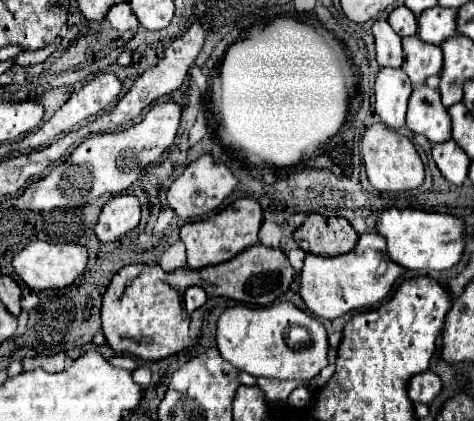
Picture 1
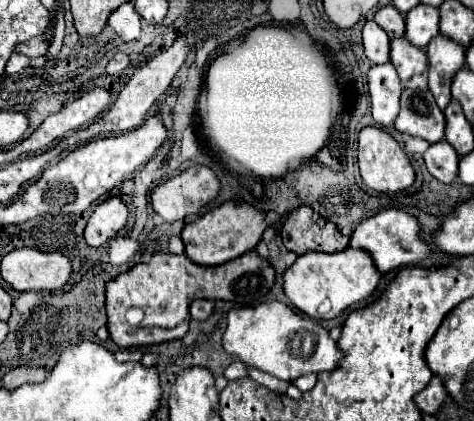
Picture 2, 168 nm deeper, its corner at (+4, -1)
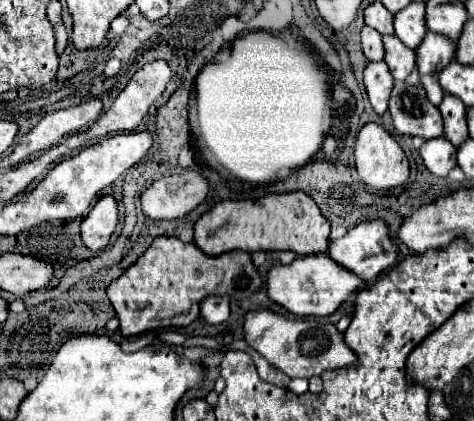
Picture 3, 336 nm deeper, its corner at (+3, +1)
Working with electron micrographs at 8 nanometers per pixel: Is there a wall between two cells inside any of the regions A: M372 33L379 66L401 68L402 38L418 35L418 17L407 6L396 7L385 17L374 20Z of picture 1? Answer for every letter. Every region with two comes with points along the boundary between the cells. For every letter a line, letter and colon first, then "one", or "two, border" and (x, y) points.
A: two, border (385, 17), (390, 27), (401, 39)

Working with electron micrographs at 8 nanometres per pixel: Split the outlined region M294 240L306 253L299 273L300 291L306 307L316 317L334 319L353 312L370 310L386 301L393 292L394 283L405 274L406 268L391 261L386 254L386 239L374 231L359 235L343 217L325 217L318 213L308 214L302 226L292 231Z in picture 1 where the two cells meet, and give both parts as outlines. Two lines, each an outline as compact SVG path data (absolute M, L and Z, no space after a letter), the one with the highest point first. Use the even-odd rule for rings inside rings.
M318 213L308 214L302 226L293 230L292 234L298 248L320 257L347 255L360 238L345 218L328 218Z
M374 231L361 234L357 246L344 256L320 257L307 253L298 278L299 294L312 315L334 319L370 310L386 301L394 290L395 281L405 274L406 268L391 261L385 243L386 239Z

